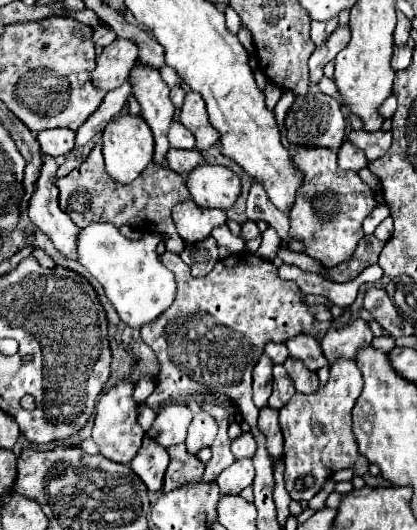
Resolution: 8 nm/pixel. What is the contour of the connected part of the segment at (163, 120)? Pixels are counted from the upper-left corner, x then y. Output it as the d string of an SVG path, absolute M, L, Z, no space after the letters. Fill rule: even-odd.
M139 59L129 73L129 83L133 89L133 97L141 105L141 117L147 121L155 135L155 163L165 163L165 153L169 149L167 131L173 117L173 103L169 99L169 87L161 79L159 71L143 65Z

